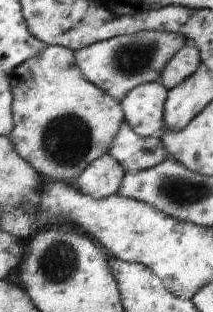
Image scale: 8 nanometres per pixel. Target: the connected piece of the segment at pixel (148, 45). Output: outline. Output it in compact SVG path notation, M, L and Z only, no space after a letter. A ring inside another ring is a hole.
M140 30L133 34L99 41L73 52L76 65L81 69L84 79L121 102L137 85L160 81L161 71L166 64L188 42L184 35L176 32Z

